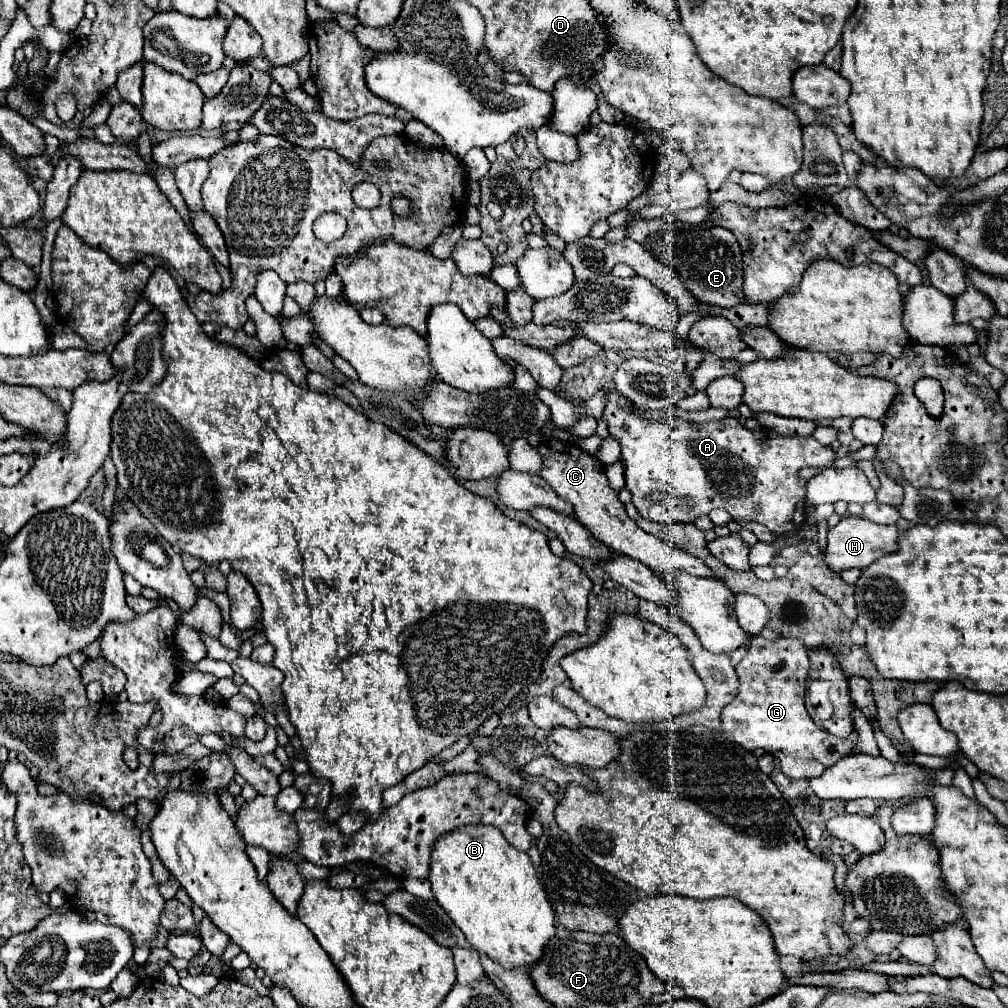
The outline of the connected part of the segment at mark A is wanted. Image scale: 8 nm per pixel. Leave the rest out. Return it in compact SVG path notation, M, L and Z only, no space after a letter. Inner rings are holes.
M610 391L608 395L604 417L608 421L610 435L620 439L622 445L620 457L626 463L626 487L632 493L632 503L644 519L656 523L680 523L680 521L692 523L698 515L722 507L732 517L742 517L766 525L778 537L794 533L804 525L806 481L798 479L800 469L812 465L830 465L834 461L834 451L820 445L814 437L788 437L768 431L758 435L748 431L732 417L708 423L688 423L680 419L668 419L666 411L632 409L628 399L618 395L616 391ZM654 489L662 491L668 497L660 503L646 501L644 497ZM684 501L690 501L692 507L686 509Z

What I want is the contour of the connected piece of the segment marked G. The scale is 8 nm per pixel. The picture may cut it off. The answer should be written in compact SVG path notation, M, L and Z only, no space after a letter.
M754 637L748 653L756 653L756 661L748 659L748 657L744 657L740 661L740 665L735 669L738 683L740 683L740 691L738 691L736 699L722 711L722 727L726 733L730 733L734 737L736 743L746 747L746 751L764 749L766 753L774 755L780 761L782 773L788 775L790 779L818 777L818 775L822 775L822 771L826 767L832 767L836 763L836 759L842 759L846 755L854 753L856 743L858 743L858 729L854 731L854 735L850 735L850 739L838 739L838 737L830 735L828 731L818 729L806 711L804 693L806 693L806 677L808 677L810 663L808 663L808 651L802 641L786 639L786 637L768 641L764 637Z

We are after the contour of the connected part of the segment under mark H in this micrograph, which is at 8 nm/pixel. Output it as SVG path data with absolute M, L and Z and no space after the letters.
M842 517L840 523L828 531L828 551L824 555L824 563L832 571L842 569L866 569L870 563L880 559L882 555L898 551L898 527L896 525L878 525L870 523L866 517Z

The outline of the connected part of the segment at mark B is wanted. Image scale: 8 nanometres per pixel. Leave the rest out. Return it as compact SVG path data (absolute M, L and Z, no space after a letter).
M466 825L438 839L432 849L428 881L432 883L436 901L444 907L448 917L462 929L468 943L478 953L484 953L490 959L498 961L504 969L534 967L534 963L538 963L538 959L542 959L544 955L544 945L556 933L556 913L546 899L546 893L536 877L530 857L524 851L518 851L510 843L506 843L502 833L494 827Z

